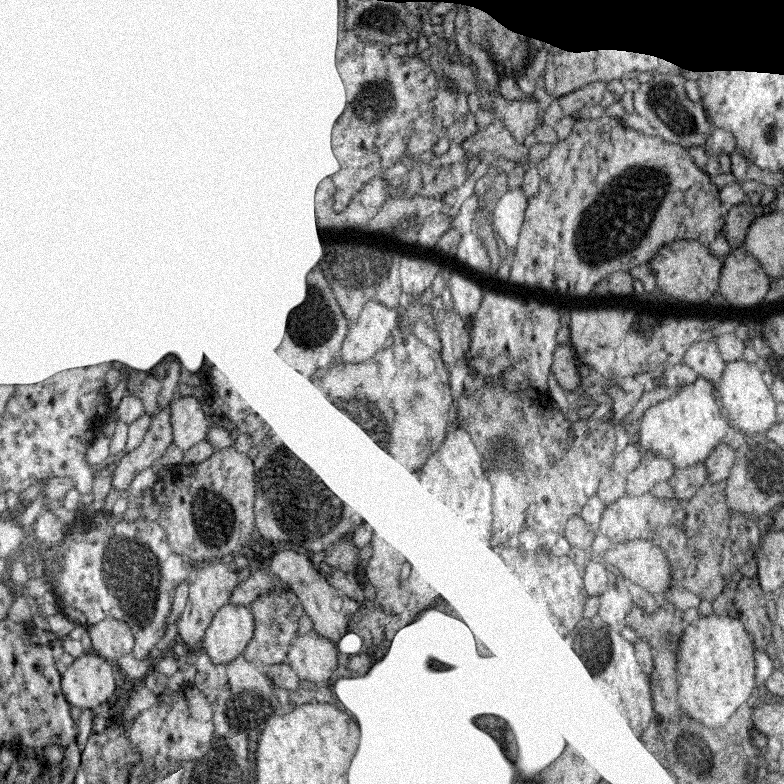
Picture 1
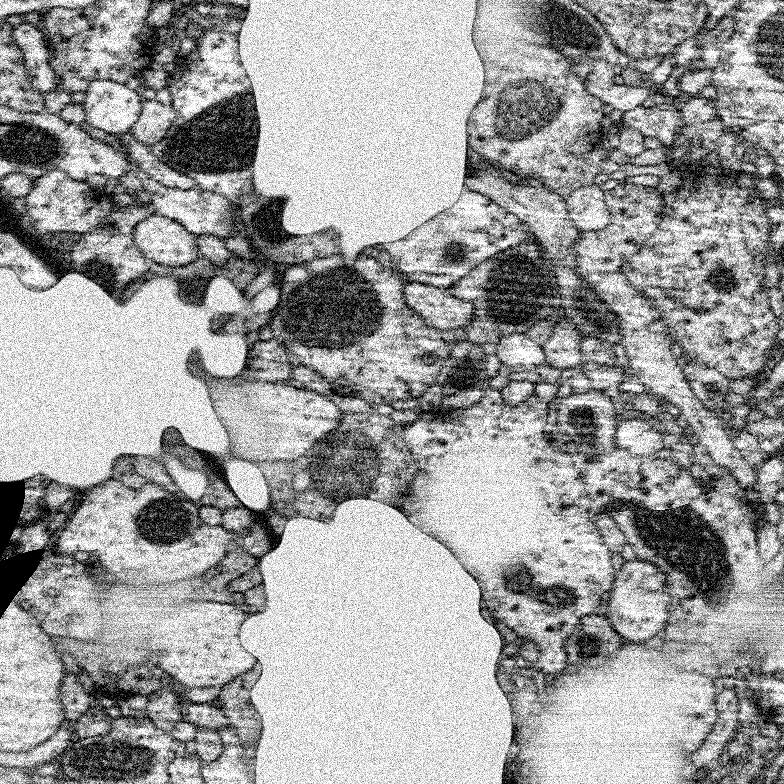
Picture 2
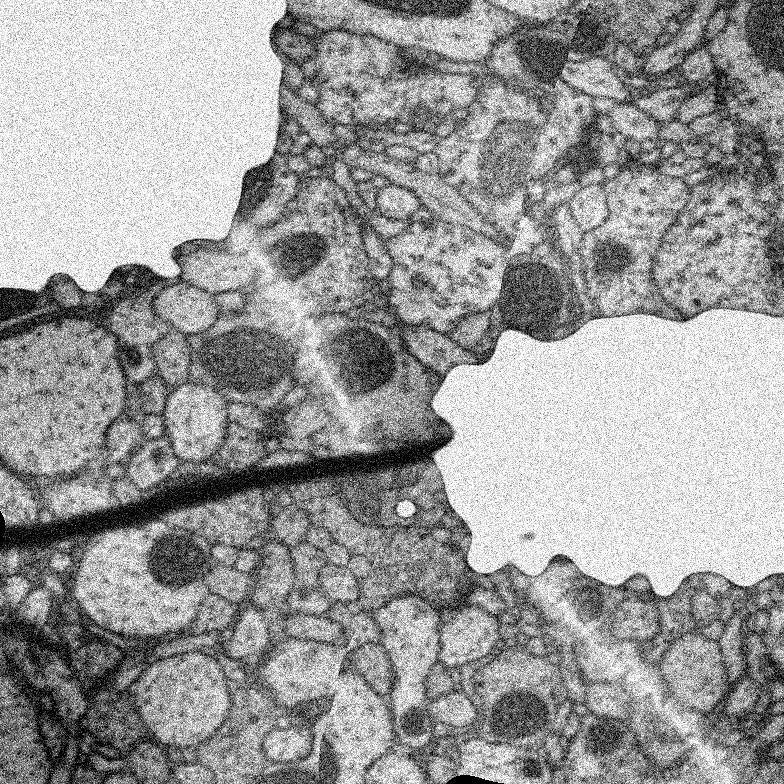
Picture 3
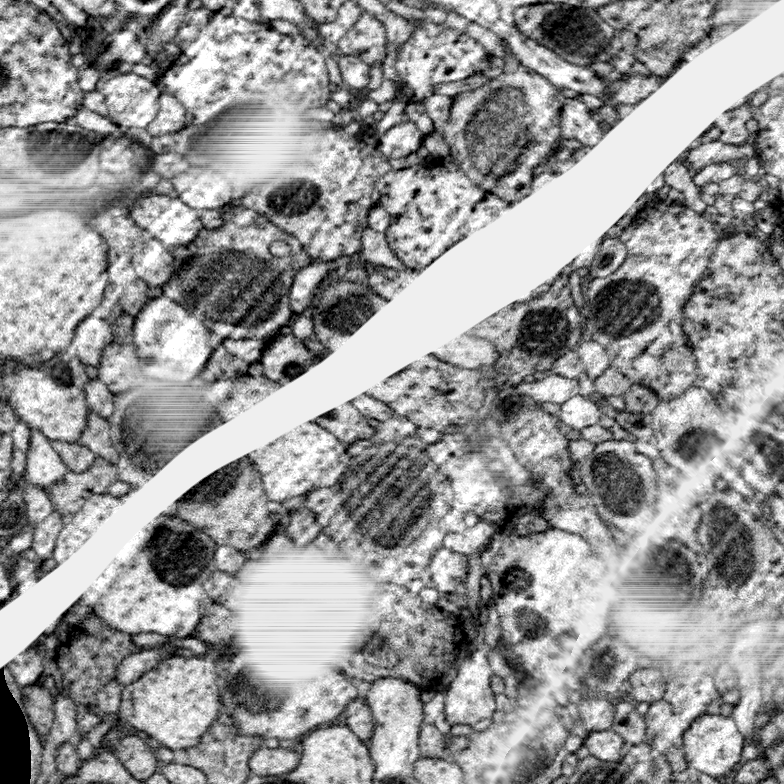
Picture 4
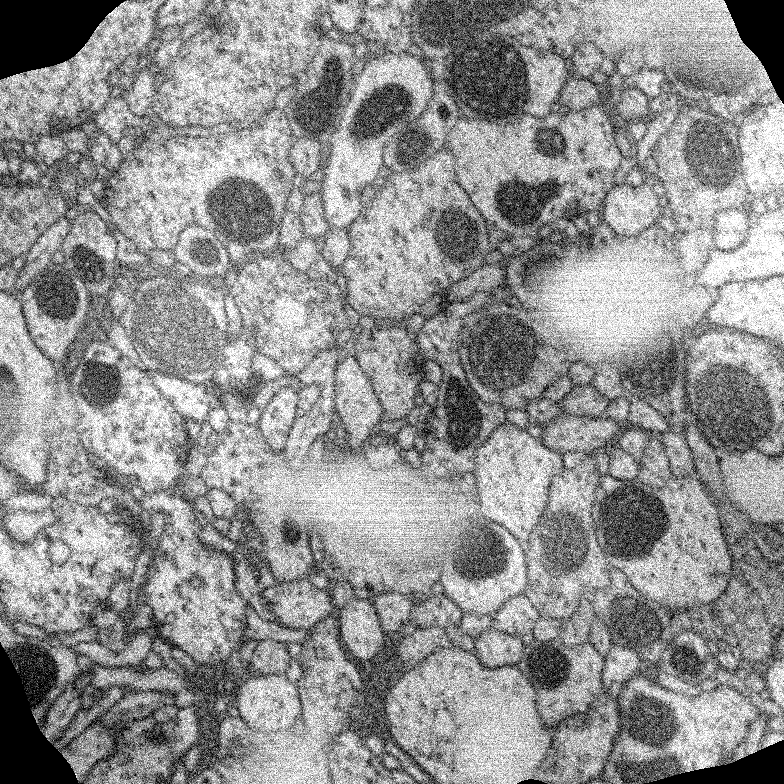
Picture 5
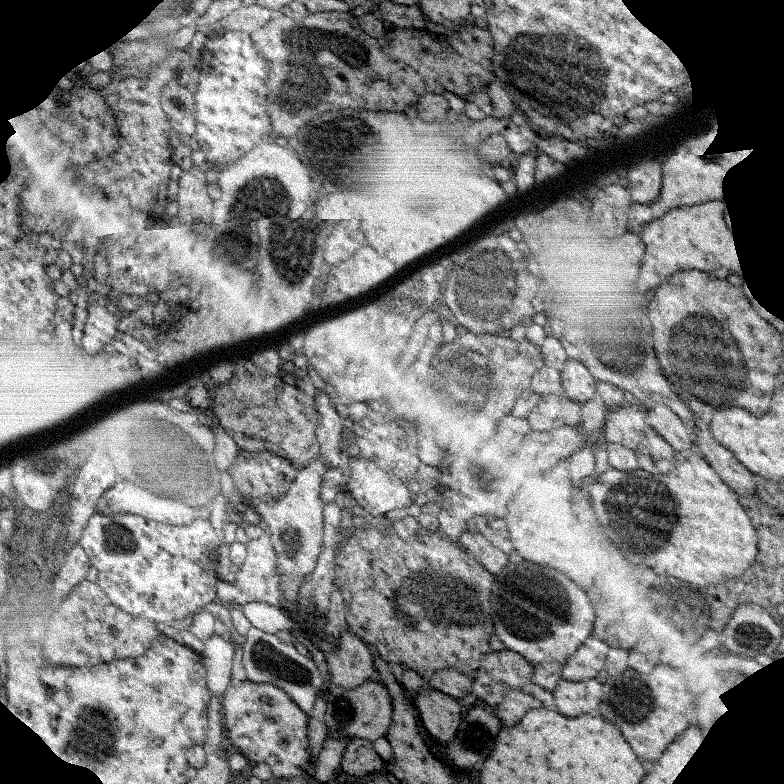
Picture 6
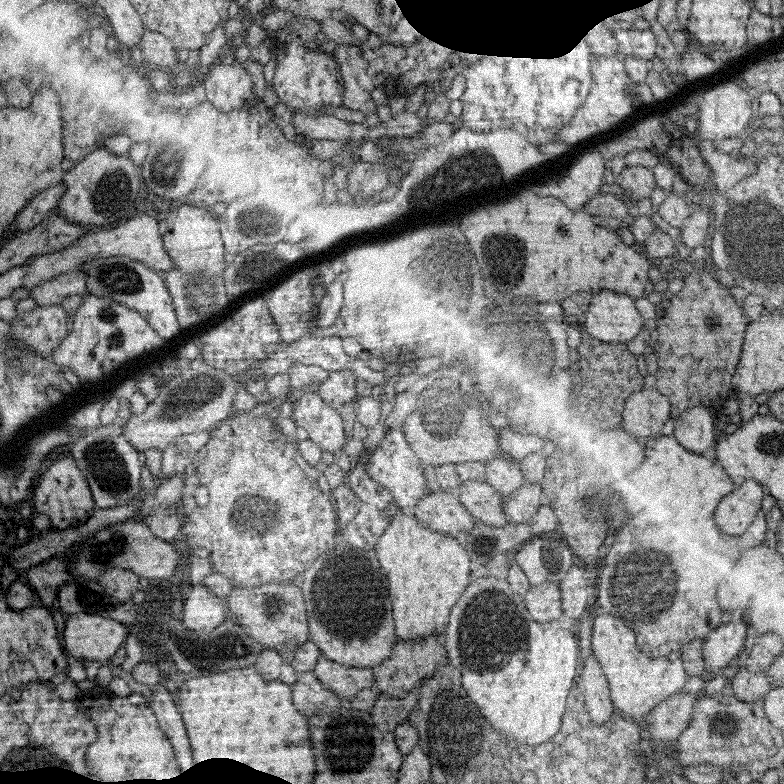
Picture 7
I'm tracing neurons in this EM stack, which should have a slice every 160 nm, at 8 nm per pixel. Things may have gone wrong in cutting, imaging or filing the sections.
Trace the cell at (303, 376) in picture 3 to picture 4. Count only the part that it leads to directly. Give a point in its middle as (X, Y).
(306, 285)

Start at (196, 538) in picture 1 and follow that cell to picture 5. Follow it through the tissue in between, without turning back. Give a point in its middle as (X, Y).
(260, 481)

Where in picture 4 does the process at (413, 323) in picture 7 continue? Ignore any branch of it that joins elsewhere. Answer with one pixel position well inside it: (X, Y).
(534, 437)

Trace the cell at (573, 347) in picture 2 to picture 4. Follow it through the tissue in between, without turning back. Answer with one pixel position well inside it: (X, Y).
(595, 361)

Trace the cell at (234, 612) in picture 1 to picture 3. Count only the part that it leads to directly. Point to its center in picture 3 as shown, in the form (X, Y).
(191, 311)

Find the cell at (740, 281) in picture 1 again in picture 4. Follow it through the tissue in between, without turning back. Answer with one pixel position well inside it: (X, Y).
(647, 685)

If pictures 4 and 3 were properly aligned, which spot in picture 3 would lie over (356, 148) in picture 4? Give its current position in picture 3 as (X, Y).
(355, 199)

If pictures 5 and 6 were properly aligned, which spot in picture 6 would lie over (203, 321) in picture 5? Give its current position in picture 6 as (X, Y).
(193, 442)

